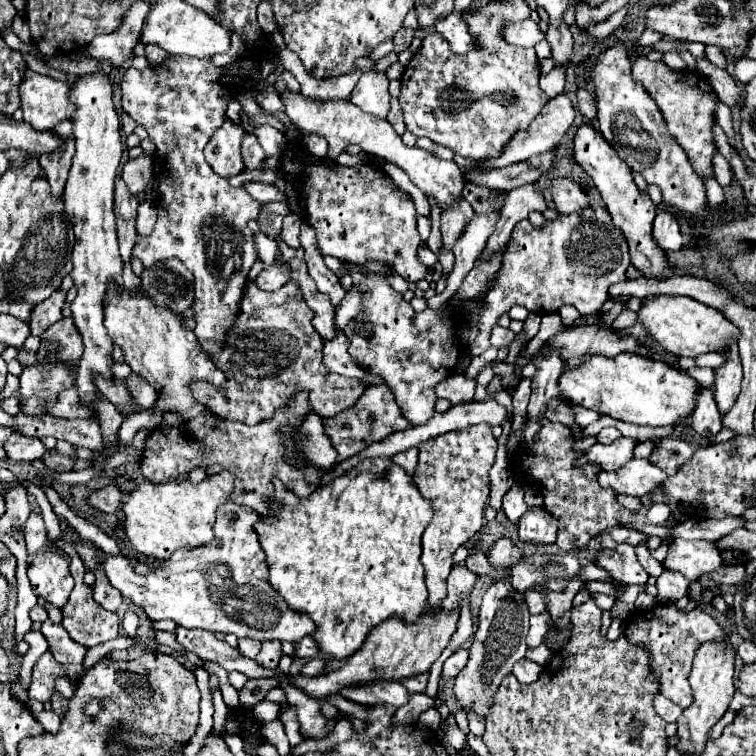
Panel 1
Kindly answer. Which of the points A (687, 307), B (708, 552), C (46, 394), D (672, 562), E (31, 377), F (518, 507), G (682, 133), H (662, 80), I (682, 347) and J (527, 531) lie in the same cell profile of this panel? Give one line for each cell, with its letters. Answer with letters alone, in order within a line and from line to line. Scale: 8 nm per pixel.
A I
B D
C E
F
G H
J

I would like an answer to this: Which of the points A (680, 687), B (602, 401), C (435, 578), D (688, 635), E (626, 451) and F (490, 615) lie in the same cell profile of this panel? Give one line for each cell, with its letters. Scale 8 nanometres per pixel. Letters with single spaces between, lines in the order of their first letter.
A D
B
C
E
F

